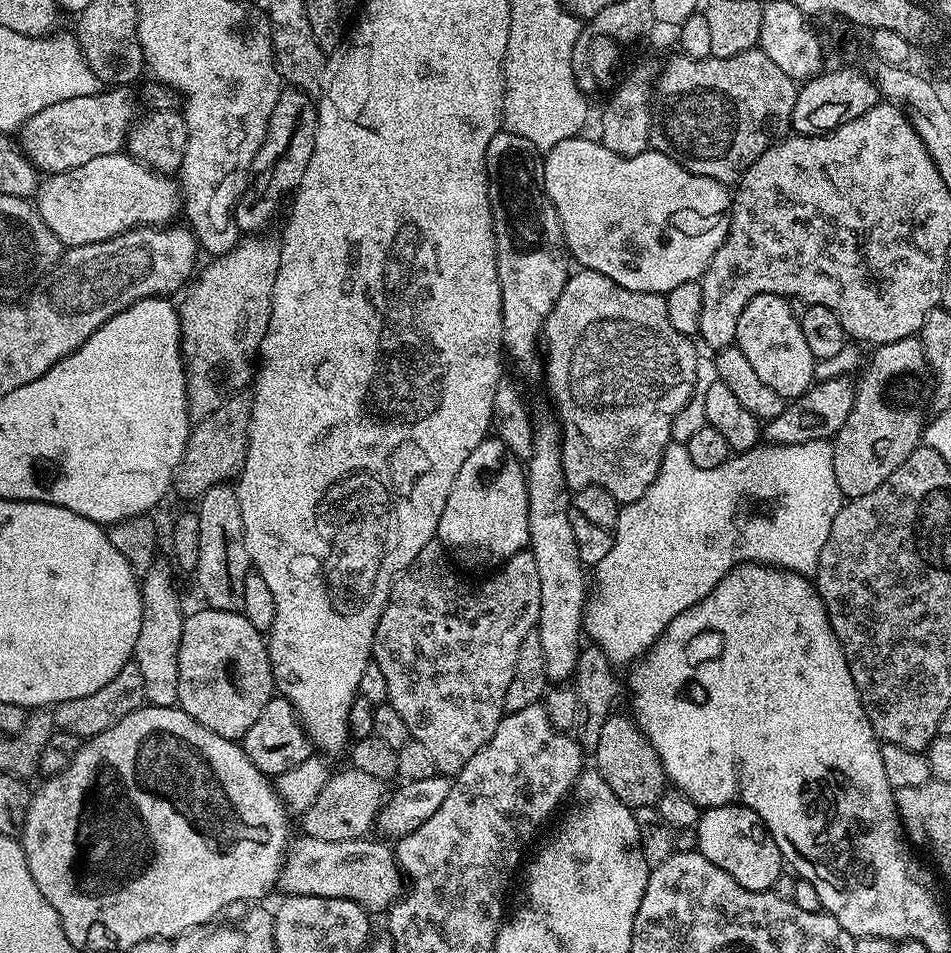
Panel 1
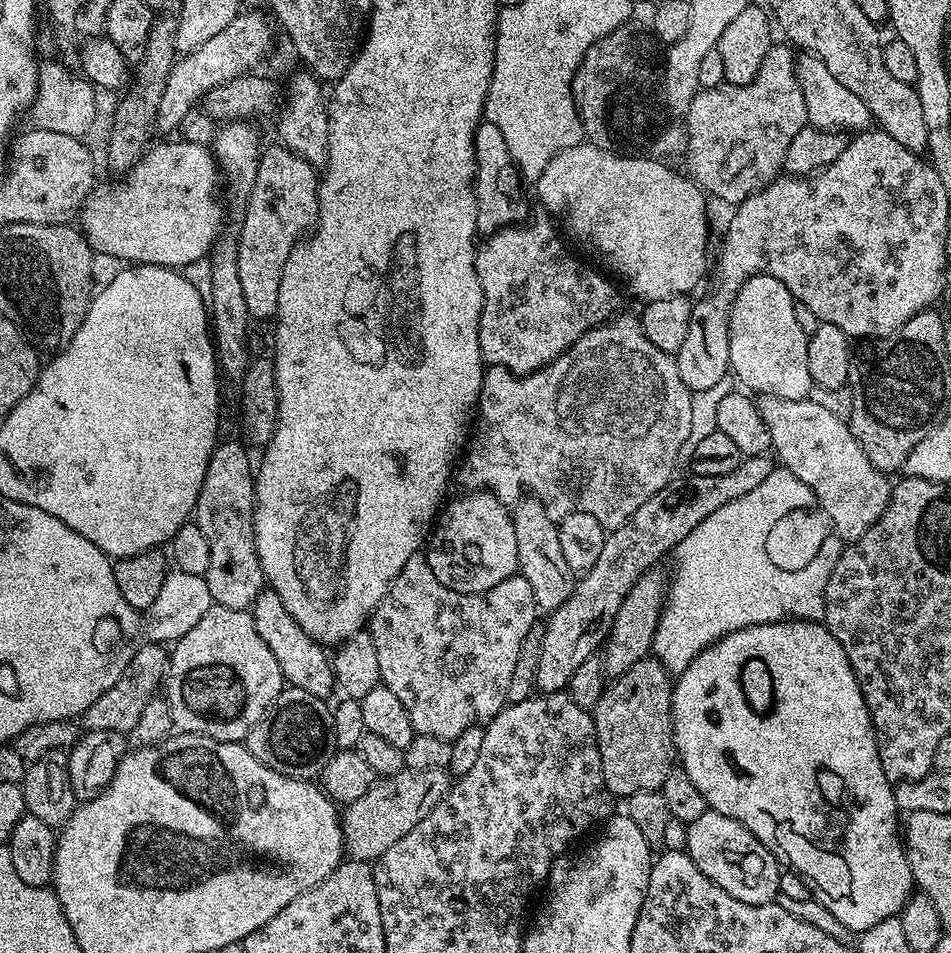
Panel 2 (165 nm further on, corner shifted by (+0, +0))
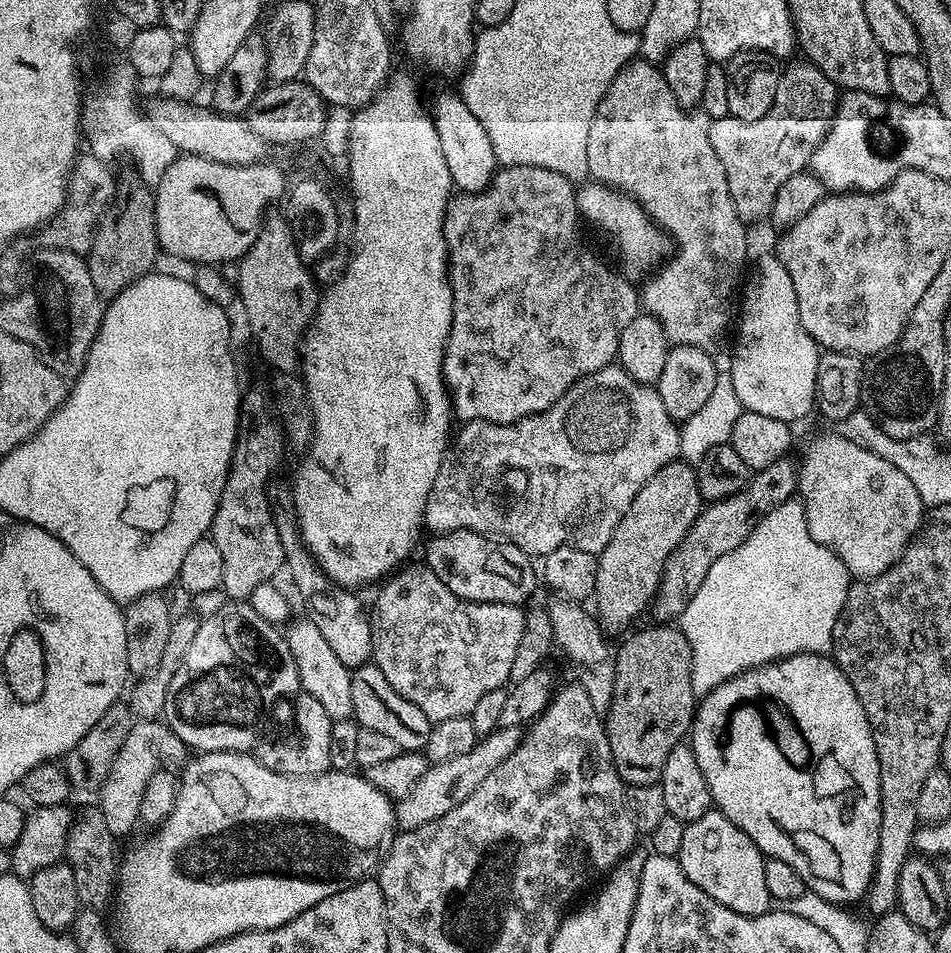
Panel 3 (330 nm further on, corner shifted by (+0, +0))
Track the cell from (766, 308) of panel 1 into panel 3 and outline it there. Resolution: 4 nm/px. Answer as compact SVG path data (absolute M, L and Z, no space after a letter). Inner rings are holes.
M769 254L754 264L743 281L742 299L738 304L740 329L736 332L736 349L732 352L732 366L730 366L734 391L741 409L793 422L792 420L802 419L808 411L813 411L821 349L814 342L814 338L806 334L804 324L800 320L798 294L794 294L794 282L790 282L790 274L786 274L786 266L782 266L780 257Z

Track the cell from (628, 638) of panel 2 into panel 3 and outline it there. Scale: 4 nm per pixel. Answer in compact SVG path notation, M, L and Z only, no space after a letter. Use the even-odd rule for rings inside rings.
M785 458L778 462L770 462L770 466L759 469L749 479L748 484L738 494L730 498L711 501L707 506L701 507L694 526L682 538L682 542L670 554L668 565L660 579L660 589L652 597L650 612L653 612L660 622L675 621L684 612L684 607L690 598L702 586L706 578L706 570L722 558L722 554L730 554L730 550L738 550L742 542L758 526L758 522L771 508L784 504L793 499L798 492L798 468L791 459Z

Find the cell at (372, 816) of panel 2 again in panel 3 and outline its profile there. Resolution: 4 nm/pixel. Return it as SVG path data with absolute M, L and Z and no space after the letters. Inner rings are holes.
M497 726L488 736L477 739L474 750L458 758L450 758L450 762L429 766L426 774L418 778L414 790L410 790L410 794L406 794L406 798L395 805L397 825L404 830L426 826L426 822L434 822L434 818L442 818L442 814L466 802L466 798L470 798L470 794L474 794L474 790L478 790L478 786L482 786L482 782L486 782L486 778L490 778L490 774L494 774L494 770L498 770L498 766L502 766L510 754L514 754L514 750L518 750L524 733L524 728Z

